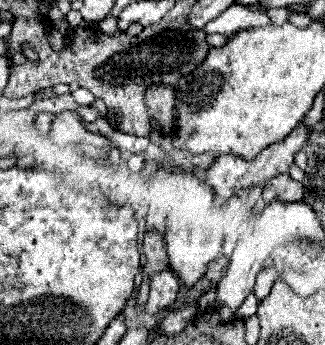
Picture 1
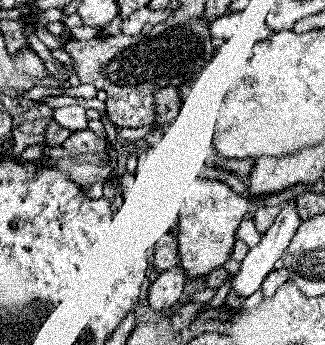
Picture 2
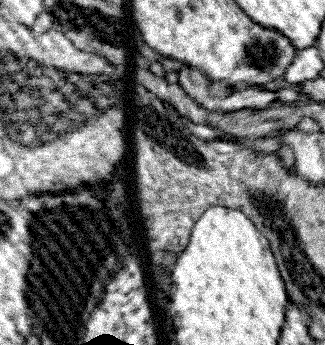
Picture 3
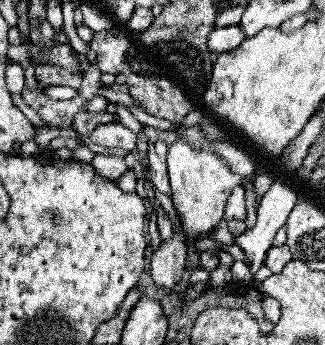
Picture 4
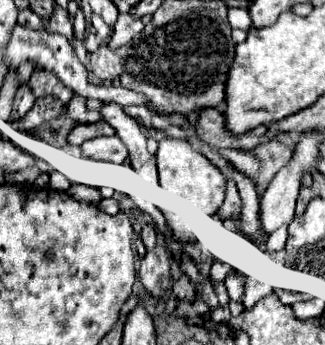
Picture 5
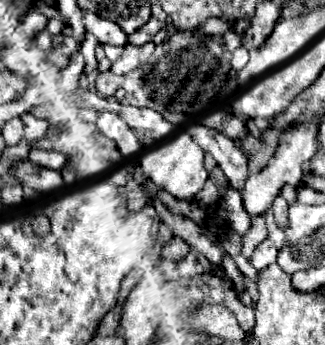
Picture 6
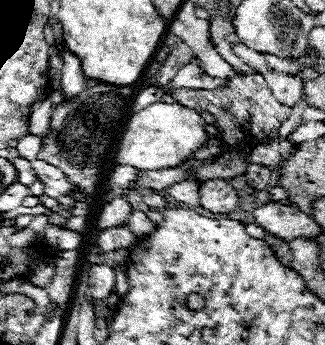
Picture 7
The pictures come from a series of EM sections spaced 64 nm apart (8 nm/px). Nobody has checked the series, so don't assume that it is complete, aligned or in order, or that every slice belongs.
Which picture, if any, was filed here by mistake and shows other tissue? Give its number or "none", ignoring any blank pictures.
3

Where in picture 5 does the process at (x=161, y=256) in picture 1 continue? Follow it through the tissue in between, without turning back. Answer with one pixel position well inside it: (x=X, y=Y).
(x=149, y=234)

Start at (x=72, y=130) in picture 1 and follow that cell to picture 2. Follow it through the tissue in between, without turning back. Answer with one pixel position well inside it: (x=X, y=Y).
(x=74, y=118)

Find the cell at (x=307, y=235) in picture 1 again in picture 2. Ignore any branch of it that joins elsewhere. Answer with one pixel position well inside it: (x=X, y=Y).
(x=323, y=255)

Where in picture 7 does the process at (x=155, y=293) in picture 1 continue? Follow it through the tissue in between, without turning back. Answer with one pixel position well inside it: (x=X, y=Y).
(x=218, y=195)

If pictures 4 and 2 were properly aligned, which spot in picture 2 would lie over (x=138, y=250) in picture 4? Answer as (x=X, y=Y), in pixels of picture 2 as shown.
(x=141, y=271)

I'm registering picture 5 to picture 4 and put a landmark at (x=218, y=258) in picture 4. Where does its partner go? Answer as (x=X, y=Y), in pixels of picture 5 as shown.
(x=195, y=286)

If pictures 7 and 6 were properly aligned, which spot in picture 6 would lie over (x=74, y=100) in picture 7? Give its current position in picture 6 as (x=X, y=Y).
(x=222, y=56)

